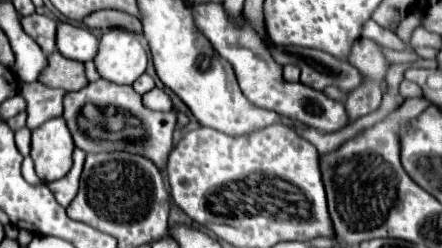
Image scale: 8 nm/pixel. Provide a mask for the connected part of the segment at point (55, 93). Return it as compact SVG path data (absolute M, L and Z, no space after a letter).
M34 81L34 83L22 83L20 95L28 103L26 127L30 129L40 127L44 119L62 115L64 95L66 95L62 89L50 89L50 87L44 87L44 83Z

